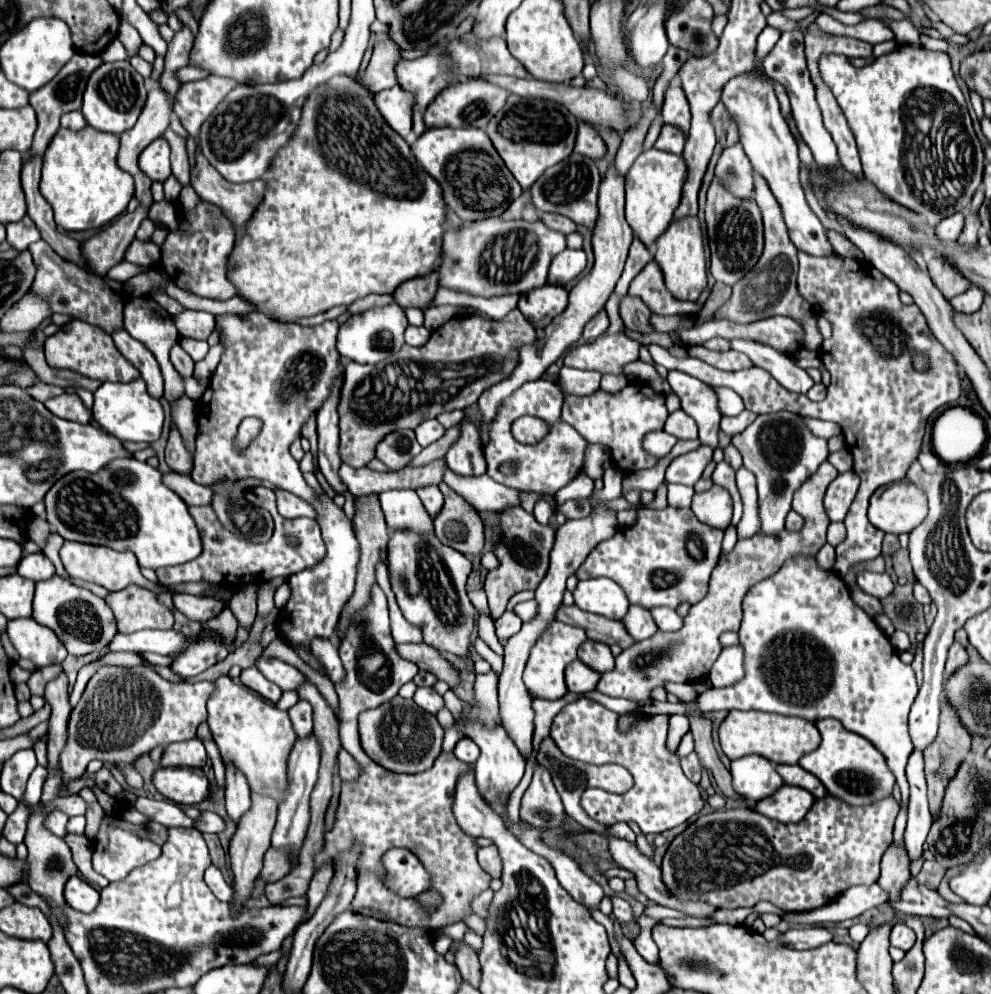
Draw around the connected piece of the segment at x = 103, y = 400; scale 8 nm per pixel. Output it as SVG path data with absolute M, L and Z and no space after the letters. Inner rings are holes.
M133 380L127 384L105 382L95 390L93 418L97 420L97 424L103 430L117 436L119 440L133 440L133 442L149 442L151 444L161 436L163 406L157 398L153 398L147 392L147 386L143 380Z

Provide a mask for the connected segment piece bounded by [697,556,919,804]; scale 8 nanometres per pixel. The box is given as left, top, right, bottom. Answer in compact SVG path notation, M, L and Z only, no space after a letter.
M797 556L789 562L785 562L781 566L779 572L775 572L773 576L769 576L767 580L761 580L759 584L755 584L745 600L743 600L743 622L741 622L741 628L739 628L739 642L741 646L745 648L745 654L747 654L747 670L745 670L745 678L739 680L737 684L729 686L729 688L711 688L707 690L705 694L699 696L697 704L703 712L713 712L713 710L763 710L763 712L775 712L775 714L783 714L783 716L799 716L799 718L805 718L809 722L817 722L821 718L837 718L847 730L855 732L855 734L861 734L865 736L867 740L871 740L887 758L889 762L889 768L893 770L893 774L897 776L897 784L901 786L901 797L904 803L908 803L909 800L909 784L907 778L905 778L905 764L907 764L907 758L909 754L913 752L913 744L911 744L911 738L909 738L909 728L907 728L907 716L909 716L909 710L911 710L911 704L917 696L917 682L915 682L915 672L911 666L903 664L901 658L899 658L899 652L891 646L889 638L883 634L883 630L875 624L875 620L863 610L859 608L851 596L849 596L849 588L847 584L843 582L843 578L839 578L837 574L833 574L833 570L821 570L815 562L815 558L803 558L803 556Z

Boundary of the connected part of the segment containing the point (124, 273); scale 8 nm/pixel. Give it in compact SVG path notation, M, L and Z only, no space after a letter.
M123 260L119 266L113 266L107 276L117 280L117 282L127 282L129 278L133 278L133 276L137 276L137 274L141 274L145 270L147 270L145 266L137 266L137 264L131 264L131 262Z

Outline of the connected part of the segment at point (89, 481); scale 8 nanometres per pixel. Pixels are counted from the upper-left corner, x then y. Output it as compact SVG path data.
M115 458L97 474L89 474L83 470L69 472L53 484L53 488L45 496L45 504L47 522L65 540L101 544L113 550L131 550L143 568L157 570L165 566L185 564L189 560L195 560L203 552L201 536L193 516L189 514L187 504L163 484L163 474L157 468L135 458Z

